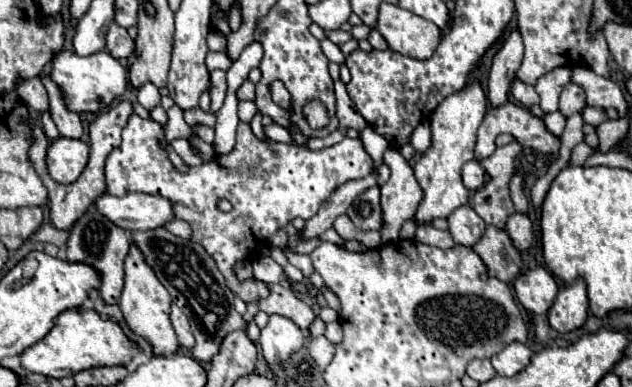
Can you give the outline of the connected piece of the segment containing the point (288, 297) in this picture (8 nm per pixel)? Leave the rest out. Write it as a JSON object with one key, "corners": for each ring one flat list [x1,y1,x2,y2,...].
{"corners":[[269,283,269,297,259,299,259,309,269,315,279,313,289,317,301,327,301,331,307,331,311,321,315,319,313,309,301,299,297,299,291,289,285,289,283,285,273,285,273,283]]}

